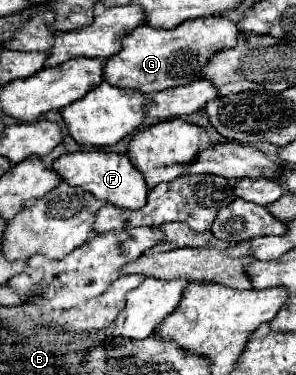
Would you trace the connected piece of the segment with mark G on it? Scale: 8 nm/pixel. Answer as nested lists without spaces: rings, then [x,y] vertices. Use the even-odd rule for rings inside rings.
[[[200,17],[200,19],[190,19],[190,21],[184,21],[180,23],[178,27],[174,29],[154,29],[150,25],[140,25],[136,27],[132,33],[120,37],[120,43],[122,43],[122,51],[112,55],[106,65],[104,65],[104,79],[114,85],[114,87],[120,87],[120,89],[136,89],[136,91],[142,91],[142,93],[154,93],[154,91],[160,91],[160,89],[142,89],[142,87],[176,87],[176,85],[186,85],[190,81],[196,81],[200,79],[200,69],[208,63],[208,59],[220,51],[220,49],[226,49],[226,47],[234,47],[236,45],[236,37],[240,35],[238,27],[228,21],[226,17]]]

